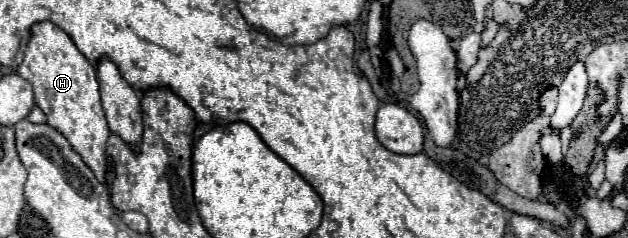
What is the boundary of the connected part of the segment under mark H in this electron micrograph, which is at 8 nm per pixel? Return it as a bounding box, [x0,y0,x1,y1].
[16,21,110,183]

